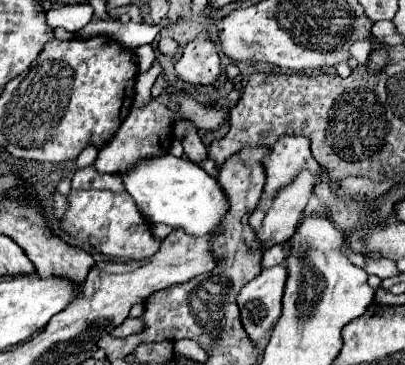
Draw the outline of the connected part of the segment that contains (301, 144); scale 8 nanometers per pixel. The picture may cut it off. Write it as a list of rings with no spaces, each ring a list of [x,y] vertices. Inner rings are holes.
[[[286,135],[278,139],[272,147],[272,153],[264,159],[266,163],[266,187],[264,197],[272,199],[286,183],[294,179],[300,169],[308,169],[316,175],[316,183],[320,181],[320,167],[312,157],[310,139],[298,135]]]

